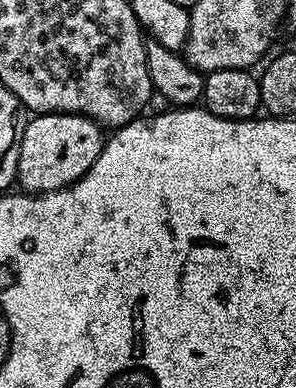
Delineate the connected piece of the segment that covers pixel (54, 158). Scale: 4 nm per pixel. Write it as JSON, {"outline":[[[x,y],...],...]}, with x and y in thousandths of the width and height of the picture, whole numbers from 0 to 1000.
{"outline":[[[118,294],[91,314],[68,363],[57,479],[108,503],[240,482],[260,461],[291,454],[297,436],[311,436],[324,405],[338,405],[348,366],[348,330],[291,296]]]}

